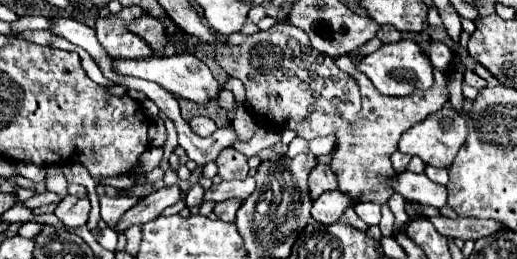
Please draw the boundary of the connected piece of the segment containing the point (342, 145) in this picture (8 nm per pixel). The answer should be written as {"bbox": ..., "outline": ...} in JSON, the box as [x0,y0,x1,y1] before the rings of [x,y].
{"bbox":[329,54,449,204],"outline":[[[343,54],[335,58],[335,64],[357,80],[363,96],[363,108],[359,112],[359,118],[353,122],[353,126],[337,132],[337,144],[331,152],[329,166],[337,176],[337,184],[339,184],[337,190],[351,196],[355,204],[357,202],[385,204],[393,194],[387,182],[397,174],[391,166],[391,154],[397,150],[399,136],[413,124],[421,122],[421,118],[425,118],[427,114],[433,114],[435,110],[439,110],[449,100],[449,92],[447,92],[449,78],[443,72],[435,70],[433,74],[435,82],[429,90],[417,90],[409,96],[385,96],[385,94],[379,94],[375,86],[371,86],[371,80],[365,74],[359,74],[359,70],[349,60],[349,56]]]}

